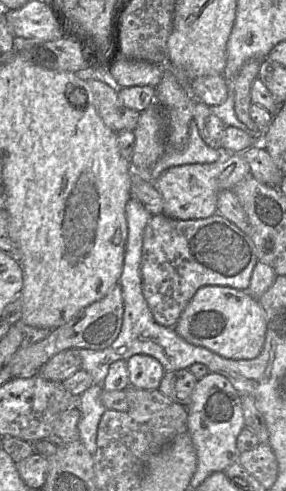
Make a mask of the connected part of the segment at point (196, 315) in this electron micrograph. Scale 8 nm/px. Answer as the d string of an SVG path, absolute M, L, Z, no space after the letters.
M211 285L197 290L173 328L187 342L235 360L258 357L268 330L264 310L248 291Z

